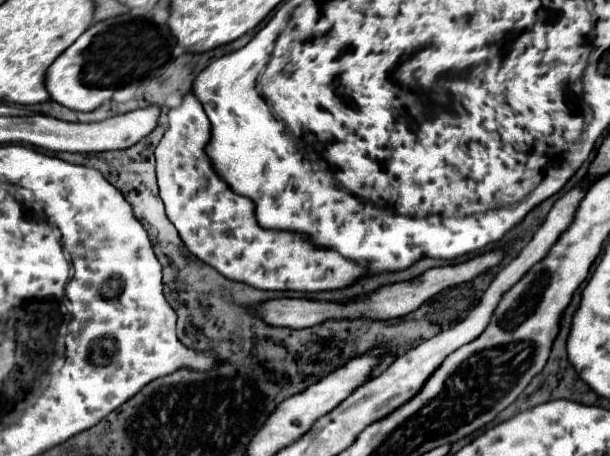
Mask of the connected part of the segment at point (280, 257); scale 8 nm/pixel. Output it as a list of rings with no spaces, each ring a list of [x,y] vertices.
[[[193,94],[185,96],[183,104],[169,110],[167,116],[169,116],[169,128],[155,150],[159,194],[165,202],[167,218],[173,222],[173,226],[177,228],[181,240],[185,242],[191,254],[213,266],[225,278],[249,284],[259,290],[303,290],[303,292],[341,290],[369,276],[365,264],[349,260],[333,248],[321,248],[317,244],[311,244],[305,234],[287,232],[287,230],[267,230],[259,226],[255,218],[255,204],[249,198],[235,194],[215,172],[205,152],[211,140],[211,124],[207,114],[203,112],[201,102]]]

